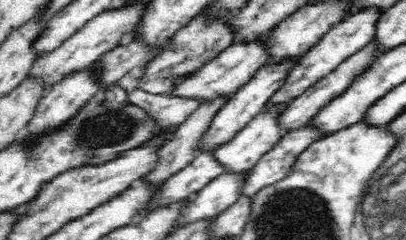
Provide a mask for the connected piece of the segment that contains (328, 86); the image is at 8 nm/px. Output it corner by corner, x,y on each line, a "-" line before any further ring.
368,43
365,44
358,52
347,56
332,72
323,76
320,80
317,80
310,88
307,88
300,96
293,98
290,102
285,103
285,107
281,110
281,113
275,118
275,123
282,134
298,130
298,128
304,127
307,122
318,112
321,106
324,106
331,98
334,98
337,94
340,94
350,81
363,70
368,68
368,65
378,56
376,52
373,52
375,46

